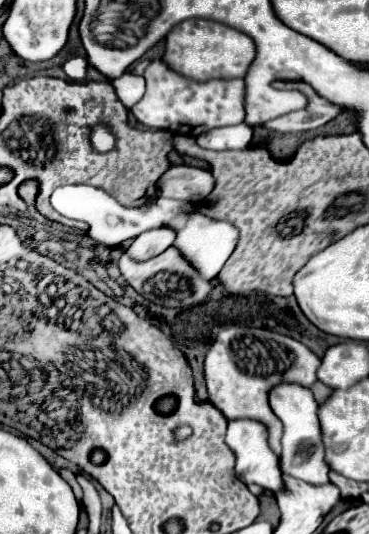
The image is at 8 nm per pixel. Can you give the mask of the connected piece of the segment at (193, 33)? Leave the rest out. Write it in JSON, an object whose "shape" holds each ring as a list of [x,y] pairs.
{"shape":[[[185,19],[183,23],[177,23],[167,33],[167,47],[163,59],[181,75],[191,77],[195,81],[207,81],[207,79],[231,79],[231,77],[243,77],[255,59],[255,43],[249,39],[249,35],[209,19]]]}

